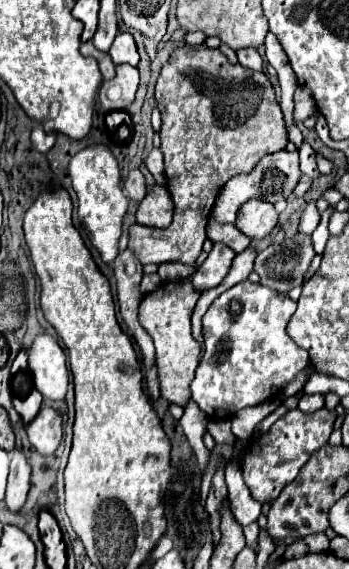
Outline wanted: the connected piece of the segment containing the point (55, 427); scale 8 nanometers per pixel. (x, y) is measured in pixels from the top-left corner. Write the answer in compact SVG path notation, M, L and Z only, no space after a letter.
M43 406L41 414L27 426L27 436L31 446L45 456L55 454L59 442L61 442L61 416L57 410Z

